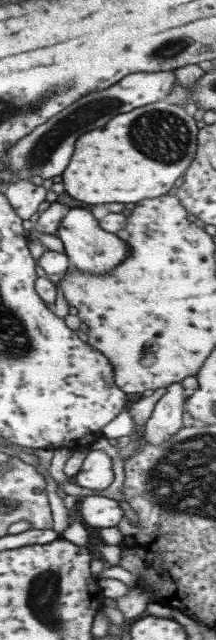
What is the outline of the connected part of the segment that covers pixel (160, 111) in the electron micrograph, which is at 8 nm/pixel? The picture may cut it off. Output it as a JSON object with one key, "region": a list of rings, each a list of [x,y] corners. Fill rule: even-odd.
{"region":[[[165,100],[115,115],[105,129],[95,129],[75,141],[71,161],[60,173],[65,193],[93,205],[137,203],[167,194],[194,158],[198,132],[195,122],[191,111]]]}

